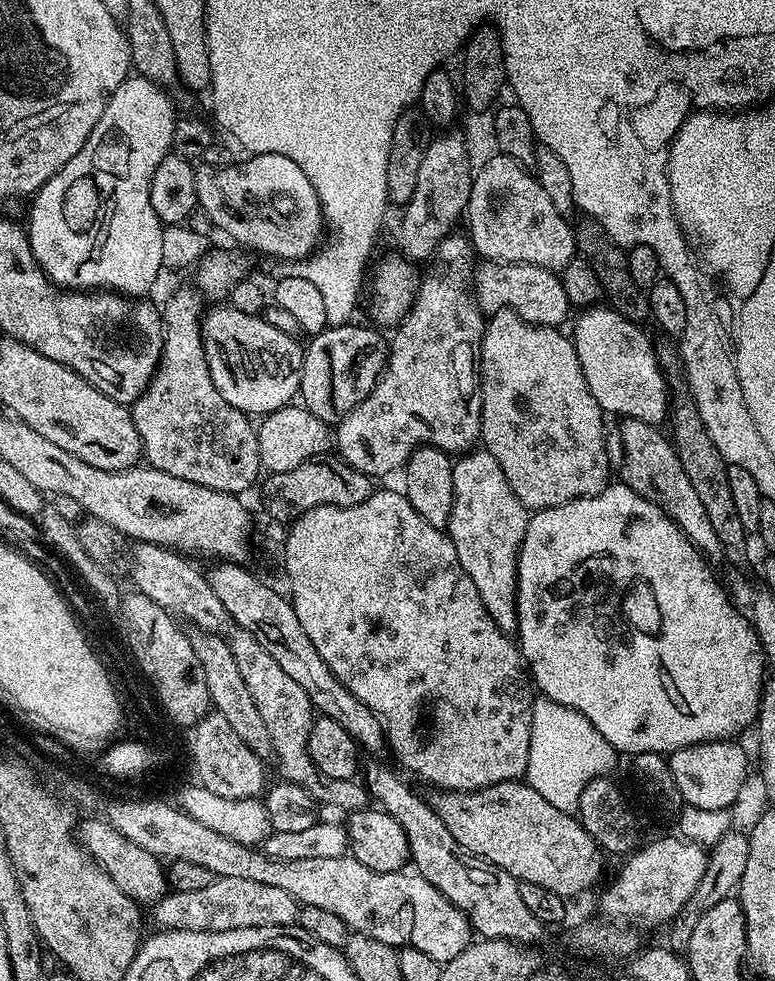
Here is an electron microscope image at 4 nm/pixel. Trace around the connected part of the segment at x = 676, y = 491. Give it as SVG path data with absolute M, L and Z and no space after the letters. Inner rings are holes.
M621 419L620 448L624 457L620 460L619 479L630 490L639 496L645 496L651 504L657 504L671 520L679 526L682 534L700 551L701 556L715 562L724 556L724 547L718 542L718 534L714 534L714 526L710 526L710 518L694 486L690 486L690 478L682 470L682 462L676 453L671 439L660 433L661 429L654 424L641 420Z

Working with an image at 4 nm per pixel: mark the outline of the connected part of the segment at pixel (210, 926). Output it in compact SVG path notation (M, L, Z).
M219 877L202 890L185 892L169 891L151 909L156 919L155 927L160 930L185 928L218 932L222 928L249 928L250 926L278 926L287 928L296 924L298 905L286 890L278 886L266 886L250 878Z

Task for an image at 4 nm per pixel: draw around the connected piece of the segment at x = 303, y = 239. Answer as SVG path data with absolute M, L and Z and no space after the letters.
M252 154L241 164L229 162L223 166L201 163L196 168L196 202L213 225L224 231L244 248L253 248L264 256L277 256L280 262L295 262L312 255L321 247L326 232L324 211L310 178L302 174L302 166L282 154Z

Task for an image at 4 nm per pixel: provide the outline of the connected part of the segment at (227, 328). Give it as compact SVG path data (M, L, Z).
M231 306L209 308L212 309L209 310L208 317L202 320L202 332L210 344L210 339L212 339L217 354L224 359L212 358L208 361L210 378L218 390L218 394L222 394L222 398L226 398L226 402L230 402L230 406L234 406L238 411L252 418L263 418L274 410L289 407L297 399L300 391L300 364L304 360L302 344L299 344L301 341L295 336L282 334L282 330L270 326L259 315L242 314L241 311Z

